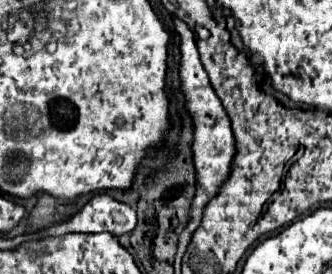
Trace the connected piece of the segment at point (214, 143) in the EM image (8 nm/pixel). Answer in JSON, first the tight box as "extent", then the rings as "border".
{"extent":[173,16,235,256],"border":[[[173,16],[175,22],[175,30],[181,36],[181,62],[179,62],[179,80],[181,80],[181,94],[185,98],[185,110],[193,120],[193,142],[191,142],[191,152],[193,152],[193,166],[195,166],[195,196],[189,208],[189,222],[183,228],[183,232],[179,234],[179,244],[177,244],[177,256],[181,256],[187,248],[187,242],[193,234],[193,230],[199,226],[201,222],[201,208],[205,206],[205,202],[213,196],[213,192],[219,190],[219,186],[223,184],[223,180],[229,176],[231,170],[231,160],[235,154],[235,146],[233,146],[233,132],[229,126],[229,118],[221,106],[221,100],[217,98],[215,90],[211,88],[211,82],[207,78],[207,74],[203,72],[201,60],[199,60],[199,52],[195,46],[195,36],[189,30],[189,26],[179,20],[177,16]]]}

